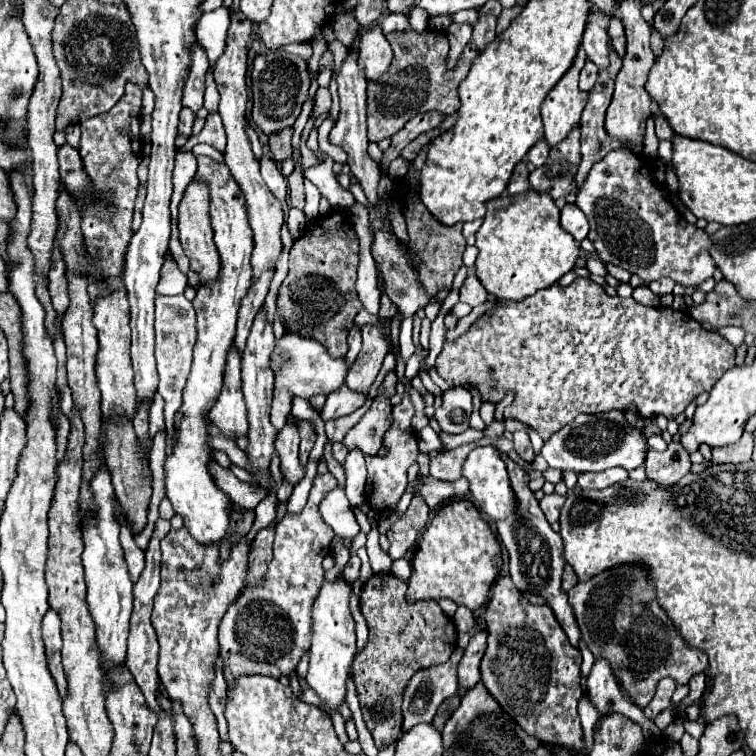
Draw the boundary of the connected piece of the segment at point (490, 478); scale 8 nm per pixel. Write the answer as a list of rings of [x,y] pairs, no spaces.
[[[476,447],[474,451],[470,451],[470,455],[466,457],[464,467],[462,467],[462,477],[466,477],[468,483],[470,483],[470,495],[476,503],[476,507],[482,513],[486,513],[490,519],[500,521],[500,519],[506,519],[508,515],[514,513],[516,497],[510,489],[506,465],[504,465],[500,453],[494,447]]]

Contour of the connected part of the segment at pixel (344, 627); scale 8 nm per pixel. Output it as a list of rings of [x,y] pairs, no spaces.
[[[338,577],[334,583],[324,581],[314,607],[312,607],[312,647],[310,647],[310,669],[306,681],[310,689],[320,697],[324,703],[322,713],[332,715],[340,709],[346,699],[346,681],[350,677],[350,665],[356,655],[356,633],[354,633],[354,619],[348,609],[352,587]]]

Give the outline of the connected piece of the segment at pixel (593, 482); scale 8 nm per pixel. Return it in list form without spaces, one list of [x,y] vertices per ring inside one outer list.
[[[612,467],[606,471],[598,471],[598,473],[582,473],[578,475],[578,485],[582,489],[606,489],[614,483],[620,483],[628,479],[628,471],[622,467]]]

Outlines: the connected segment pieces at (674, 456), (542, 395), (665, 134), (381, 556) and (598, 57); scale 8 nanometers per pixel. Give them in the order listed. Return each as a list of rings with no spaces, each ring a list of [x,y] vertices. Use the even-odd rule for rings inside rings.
[[[672,441],[666,451],[658,453],[654,449],[648,449],[646,453],[646,475],[648,479],[670,487],[676,481],[680,481],[688,471],[690,471],[690,457],[686,453],[686,449]]]
[[[578,277],[574,279],[572,285],[568,287],[546,287],[538,293],[534,293],[534,325],[530,325],[532,321],[532,305],[528,305],[526,301],[522,303],[498,303],[494,311],[488,311],[486,315],[482,315],[466,335],[458,337],[456,341],[446,341],[442,353],[436,359],[436,371],[442,379],[446,379],[450,383],[450,387],[462,387],[462,383],[470,381],[474,383],[480,393],[482,393],[482,401],[492,401],[498,403],[506,391],[514,391],[514,403],[504,411],[504,419],[516,419],[522,421],[526,425],[530,425],[542,439],[548,439],[552,433],[556,433],[558,429],[562,429],[564,425],[568,425],[570,421],[574,421],[574,417],[578,413],[608,413],[608,411],[628,411],[630,405],[636,405],[636,411],[640,417],[644,419],[652,419],[656,415],[664,415],[668,419],[680,415],[690,401],[694,401],[700,393],[710,391],[714,387],[714,383],[728,371],[734,367],[734,345],[730,345],[724,337],[716,335],[716,333],[706,333],[698,321],[694,321],[690,315],[686,315],[684,311],[676,311],[672,307],[644,307],[640,303],[636,303],[632,297],[630,299],[622,299],[622,297],[610,297],[602,291],[600,285],[596,285],[594,281],[590,281],[588,277]]]
[[[652,113],[655,122],[655,133],[659,140],[672,140],[676,134],[661,113]]]
[[[372,527],[372,531],[368,533],[368,541],[366,541],[366,549],[368,549],[368,559],[370,559],[370,567],[374,573],[388,573],[392,559],[388,553],[384,553],[378,545],[378,529]]]
[[[588,21],[586,29],[584,29],[584,35],[582,35],[580,47],[588,53],[588,57],[600,69],[608,67],[608,33],[606,33],[606,29],[602,29],[596,23]]]

